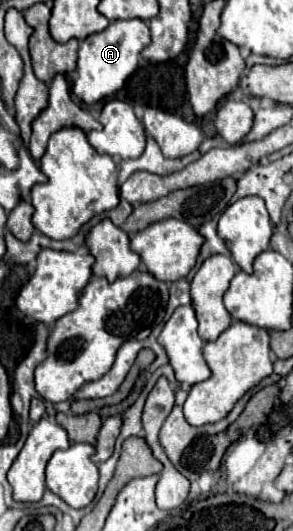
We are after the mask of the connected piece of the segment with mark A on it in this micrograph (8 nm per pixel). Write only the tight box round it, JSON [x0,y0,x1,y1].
[73,19,151,103]

